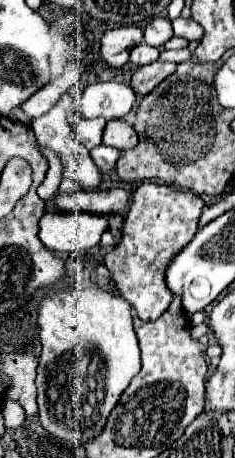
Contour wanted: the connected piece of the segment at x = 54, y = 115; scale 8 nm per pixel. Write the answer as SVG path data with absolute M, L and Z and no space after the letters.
M65 93L65 95L61 95L61 99L57 101L57 105L49 113L33 119L31 121L31 127L35 131L37 143L43 145L43 147L47 147L47 149L51 149L61 159L63 177L76 181L79 183L81 189L93 191L93 189L99 189L99 185L101 185L101 173L95 167L89 151L79 141L75 141L73 135L71 135L71 125L67 121L67 115L69 115L71 109L73 109L73 97L69 97Z

